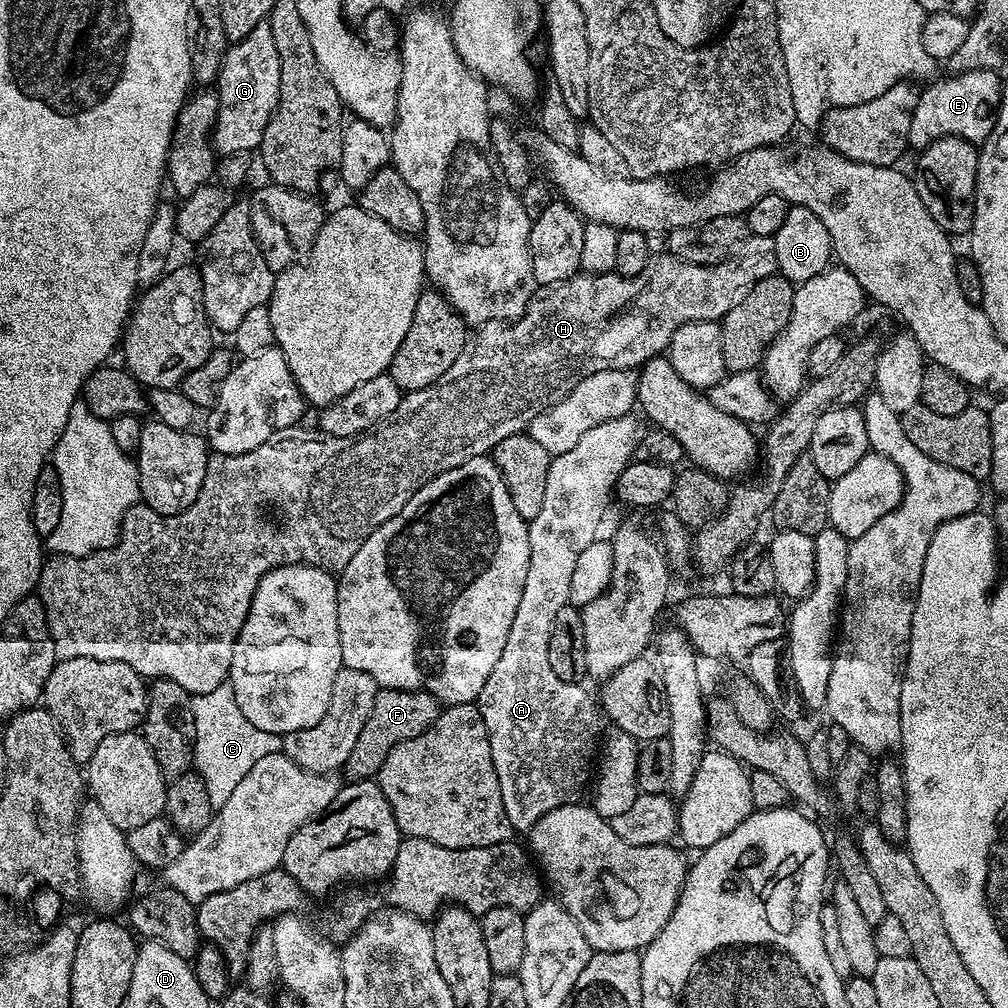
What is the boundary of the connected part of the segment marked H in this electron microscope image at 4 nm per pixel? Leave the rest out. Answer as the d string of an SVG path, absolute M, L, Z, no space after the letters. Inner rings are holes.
M749 235L740 247L740 251L734 256L729 256L721 264L695 264L679 260L671 254L653 255L651 261L634 278L619 276L616 271L608 273L598 273L596 275L577 274L568 280L554 282L553 284L541 284L537 287L532 296L532 301L517 320L504 323L494 323L483 325L480 332L471 337L465 344L462 354L458 354L458 359L454 361L454 366L438 378L430 386L422 390L405 392L398 402L398 410L390 414L382 422L378 422L368 432L360 436L351 436L350 438L338 438L337 436L328 436L326 433L313 430L307 432L301 426L290 428L281 428L275 432L262 446L254 446L246 454L234 454L233 456L209 455L208 465L206 466L206 478L202 482L202 490L198 490L198 498L186 510L182 510L176 516L163 516L161 512L156 512L149 508L143 502L133 504L124 512L121 518L119 536L115 544L109 548L100 548L96 552L88 553L85 556L62 556L49 555L45 559L43 566L40 567L40 583L38 585L38 595L40 605L44 607L44 617L50 630L50 638L54 642L54 654L57 660L69 660L70 658L94 658L95 660L113 660L114 662L126 662L139 676L145 678L155 678L157 680L169 680L178 682L182 690L186 690L192 696L209 694L215 687L222 686L228 679L230 670L230 658L232 657L232 641L242 630L244 620L248 617L250 602L256 593L256 587L261 576L265 576L270 570L278 566L287 564L313 564L316 568L326 568L329 572L336 574L340 569L358 554L358 546L378 530L394 514L406 506L408 499L415 494L422 485L430 482L438 474L446 470L454 470L454 466L462 466L475 456L483 456L491 453L502 438L510 438L516 432L524 432L531 425L538 414L545 412L550 406L562 402L582 378L590 378L590 374L598 374L602 370L629 370L639 369L651 356L659 356L668 347L672 340L672 335L684 324L690 322L702 322L703 320L721 321L726 313L734 310L750 290L762 278L770 278L777 275L777 266L775 258L775 238L774 236L754 236Z

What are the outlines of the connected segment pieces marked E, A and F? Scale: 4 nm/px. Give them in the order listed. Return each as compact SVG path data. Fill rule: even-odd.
M979 68L969 72L944 74L941 80L933 79L933 84L920 92L918 106L914 106L909 145L919 150L943 136L966 138L977 146L983 144L984 139L994 130L996 117L993 112L1000 106L1000 74L991 68Z
M629 414L602 422L594 426L594 430L586 430L586 434L582 434L582 438L578 438L577 444L566 450L566 454L553 456L550 474L546 474L546 495L542 510L528 526L530 566L526 570L526 586L522 586L518 614L514 614L514 623L506 637L502 658L498 658L490 678L486 678L486 686L482 686L480 691L478 707L490 738L490 754L494 758L494 770L502 790L502 806L506 810L508 823L517 833L527 833L550 810L563 804L577 803L583 797L580 795L584 787L590 784L590 773L598 752L596 735L600 732L602 712L593 693L591 696L588 692L576 692L580 690L574 690L573 685L562 682L562 678L550 670L550 630L554 627L558 610L569 603L570 581L574 575L574 566L578 566L578 558L582 558L582 550L598 539L599 532L596 531L604 520L608 496L610 500L616 480L636 455L642 427L634 417Z
M380 688L374 698L374 710L370 710L370 718L366 718L366 726L358 733L358 742L354 742L354 750L350 750L350 758L346 758L342 769L349 781L371 780L377 775L386 762L386 754L394 750L402 742L410 738L418 738L440 717L442 705L428 692L411 692L401 688Z

